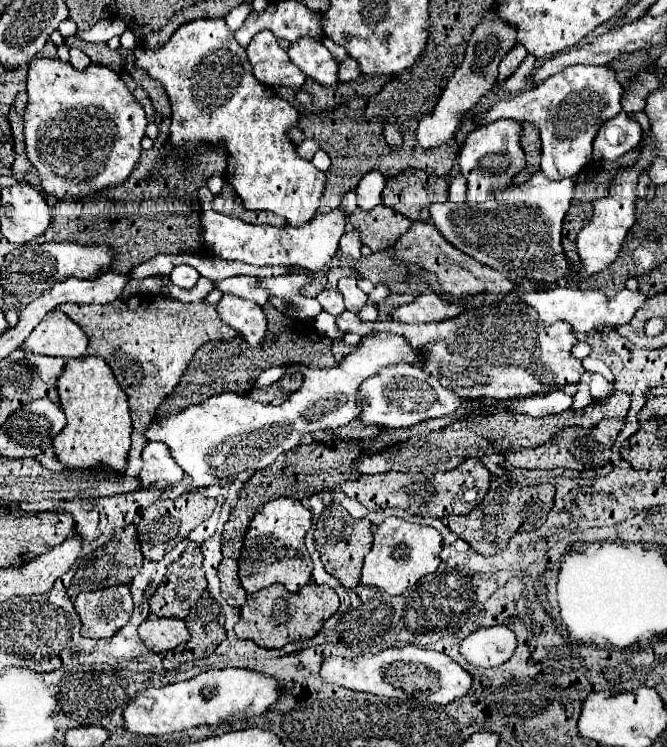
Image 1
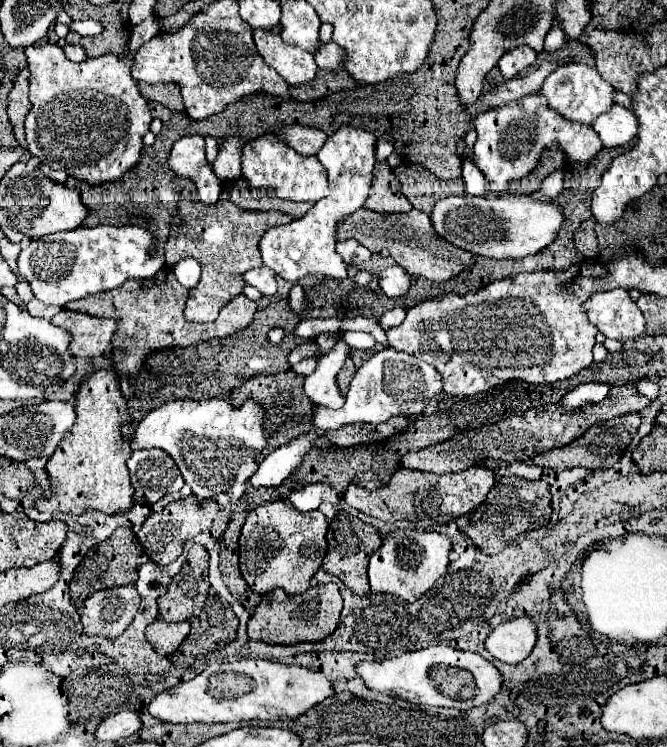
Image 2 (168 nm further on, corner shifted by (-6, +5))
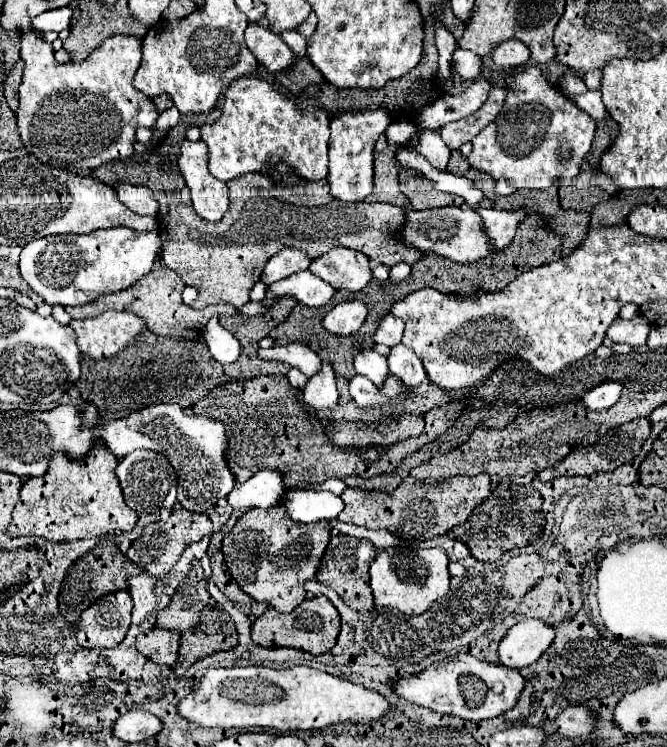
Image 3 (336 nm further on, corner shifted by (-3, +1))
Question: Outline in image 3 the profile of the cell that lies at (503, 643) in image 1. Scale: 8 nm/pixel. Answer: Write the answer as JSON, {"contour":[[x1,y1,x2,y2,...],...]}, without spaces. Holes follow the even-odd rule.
{"contour":[[526,619,516,623,500,641,500,663,520,669,536,663,554,641,554,631,540,619]]}

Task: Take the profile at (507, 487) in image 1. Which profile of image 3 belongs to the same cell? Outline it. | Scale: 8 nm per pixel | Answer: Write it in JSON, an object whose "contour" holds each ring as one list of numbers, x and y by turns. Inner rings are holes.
{"contour":[[524,475,520,479,498,479,492,481,492,485,494,491,490,497,472,511,464,525,452,529,456,539,470,549,472,557,478,561,498,561,510,549,522,549,540,539,552,539,554,533,558,533,558,527,554,527,558,519,552,513,552,507,544,507,542,481,536,475]]}

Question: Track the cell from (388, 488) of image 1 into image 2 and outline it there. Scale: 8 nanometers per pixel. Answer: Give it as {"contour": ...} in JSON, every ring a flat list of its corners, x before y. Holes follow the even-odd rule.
{"contour":[[483,465,469,467,467,471,461,471,461,473,443,473,443,475,401,467,393,473,391,481,385,487,379,487,373,491,351,483,347,487,343,499,351,507,359,509,361,513,373,515,373,517,383,519,387,523,407,519,407,521,419,523,423,527,431,527,431,525,449,523,449,521,457,519,459,515,465,515,469,511,473,511,475,507,479,507,485,501,493,483,495,483,493,471]]}

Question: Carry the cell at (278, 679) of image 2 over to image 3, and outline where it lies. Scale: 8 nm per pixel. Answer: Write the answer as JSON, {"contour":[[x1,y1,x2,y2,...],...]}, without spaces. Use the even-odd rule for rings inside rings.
{"contour":[[268,667,210,669,198,689,178,703,180,715,204,727,268,727,276,731,326,729,336,723,370,725,380,721,392,705,360,683,334,677,312,667,292,667,284,671]]}

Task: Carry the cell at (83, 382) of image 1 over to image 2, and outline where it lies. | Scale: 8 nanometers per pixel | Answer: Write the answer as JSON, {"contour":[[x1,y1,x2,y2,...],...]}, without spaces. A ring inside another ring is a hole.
{"contour":[[97,369,79,381,75,413,77,423,67,431,45,465,55,495,39,499,35,507,49,513,73,511,75,515,83,513,83,509,101,509,103,513,127,511,133,503,131,475,127,469,127,459,133,453,129,431,131,417,113,369]]}

